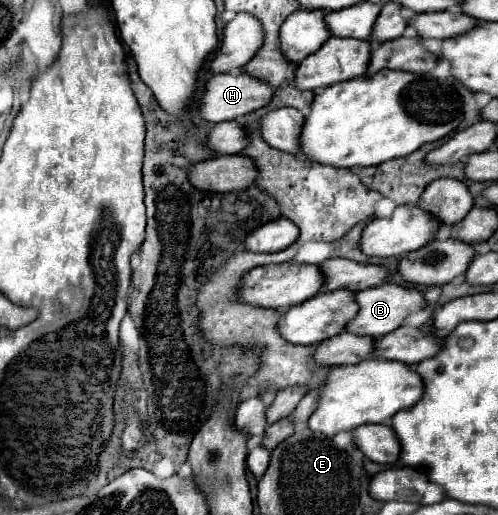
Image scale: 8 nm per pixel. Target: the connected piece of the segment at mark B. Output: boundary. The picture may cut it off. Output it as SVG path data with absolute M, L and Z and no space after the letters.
M382 284L382 286L376 286L376 288L366 288L362 292L356 294L356 302L360 306L360 312L358 316L348 322L346 330L352 332L352 334L360 334L360 336L370 336L370 338L378 338L378 336L386 336L390 332L394 332L396 328L402 326L402 322L422 310L424 306L428 306L424 294L416 288L406 288L406 286L400 286L400 284Z

